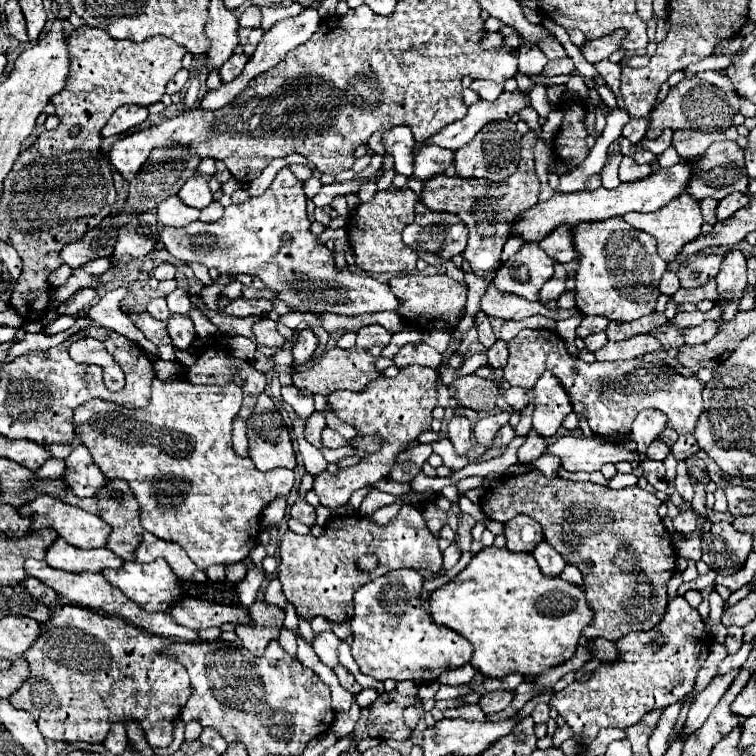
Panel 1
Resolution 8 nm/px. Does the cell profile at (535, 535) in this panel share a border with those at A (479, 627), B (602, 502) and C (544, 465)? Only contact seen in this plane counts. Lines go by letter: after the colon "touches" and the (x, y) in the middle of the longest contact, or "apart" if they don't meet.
A: touches (517, 552)
B: touches (530, 517)
C: apart

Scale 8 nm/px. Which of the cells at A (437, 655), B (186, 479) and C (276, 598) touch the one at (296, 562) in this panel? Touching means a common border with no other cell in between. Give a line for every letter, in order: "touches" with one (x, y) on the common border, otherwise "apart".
A: touches (374, 579)
B: apart
C: touches (281, 588)

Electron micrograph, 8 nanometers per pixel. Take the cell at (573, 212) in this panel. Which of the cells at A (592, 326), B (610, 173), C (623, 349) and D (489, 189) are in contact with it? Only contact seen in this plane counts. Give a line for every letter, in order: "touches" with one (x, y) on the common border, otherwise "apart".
A: apart
B: touches (610, 188)
C: apart
D: touches (521, 215)

